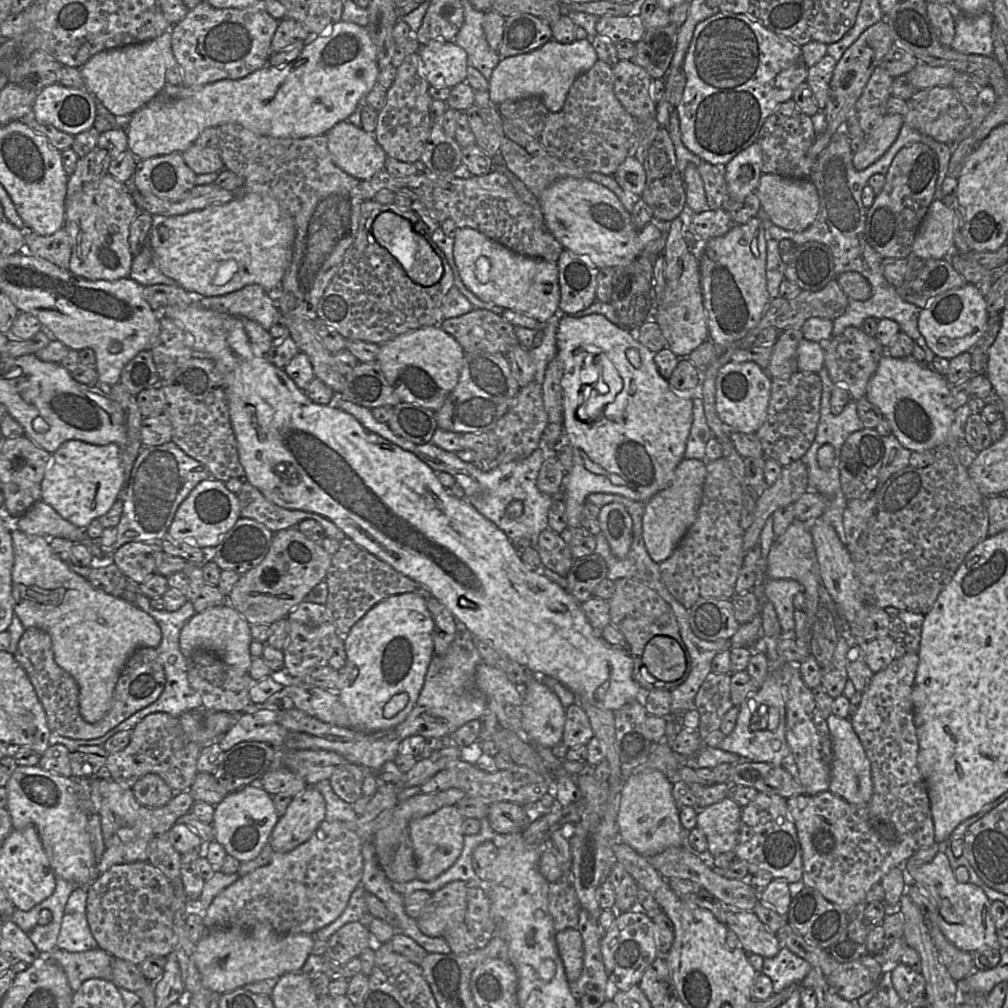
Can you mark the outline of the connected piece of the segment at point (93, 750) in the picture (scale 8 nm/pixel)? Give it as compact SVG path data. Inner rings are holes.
M101 745L81 746L70 752L69 760L73 778L88 777L87 774L102 774L110 753Z

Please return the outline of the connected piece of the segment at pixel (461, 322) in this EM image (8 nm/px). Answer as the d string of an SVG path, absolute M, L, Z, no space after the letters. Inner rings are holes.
M474 309L464 315L445 319L439 327L452 335L466 353L484 351L506 355L513 346L519 344L514 326L505 321L501 315L484 309Z

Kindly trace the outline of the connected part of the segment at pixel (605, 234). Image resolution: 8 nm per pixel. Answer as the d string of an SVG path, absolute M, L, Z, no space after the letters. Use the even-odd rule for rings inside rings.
M561 178L546 188L538 200L547 228L564 249L585 257L597 268L620 267L630 264L639 257L650 242L662 235L661 230L651 223L643 229L637 230L633 226L631 213L624 208L616 195L588 178Z

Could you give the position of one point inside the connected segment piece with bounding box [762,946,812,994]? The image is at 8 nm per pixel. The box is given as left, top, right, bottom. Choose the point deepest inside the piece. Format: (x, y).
(786, 968)

